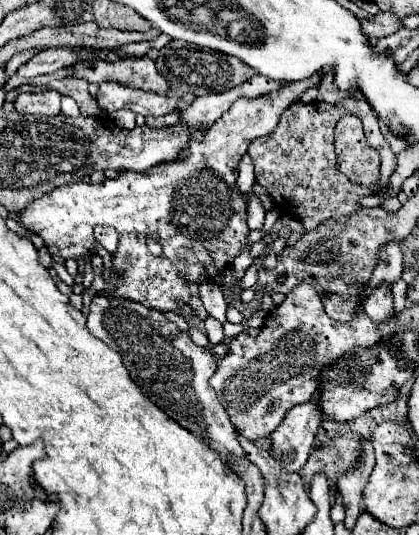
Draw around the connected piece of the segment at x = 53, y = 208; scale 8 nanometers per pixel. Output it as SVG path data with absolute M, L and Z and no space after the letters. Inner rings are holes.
M317 72L307 80L287 82L279 90L251 100L239 98L211 130L205 132L203 140L189 140L187 148L183 148L175 160L143 172L119 172L117 178L103 180L101 184L75 182L55 188L23 208L17 222L25 230L41 236L49 254L61 254L65 260L89 258L89 250L95 244L93 228L97 224L113 226L119 232L119 250L113 256L117 288L109 290L109 294L141 302L159 312L171 310L185 318L195 318L189 306L189 288L179 272L185 272L195 282L199 276L211 278L221 274L247 244L247 208L235 184L239 162L249 144L255 138L269 136L279 124L283 110L299 100L305 90L315 88L321 76L323 74ZM147 236L161 242L163 258L149 254L145 244ZM177 298L187 302L185 308L177 306Z

